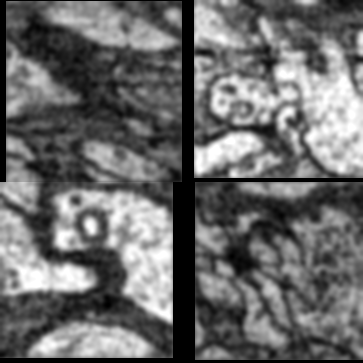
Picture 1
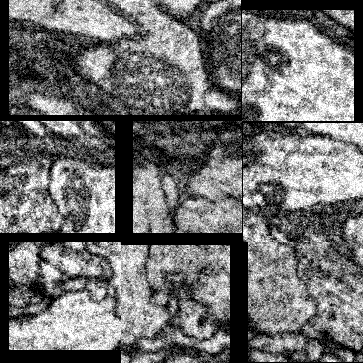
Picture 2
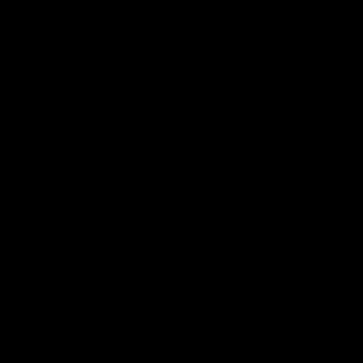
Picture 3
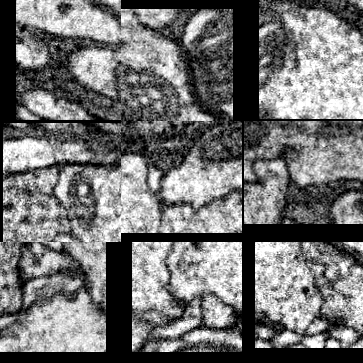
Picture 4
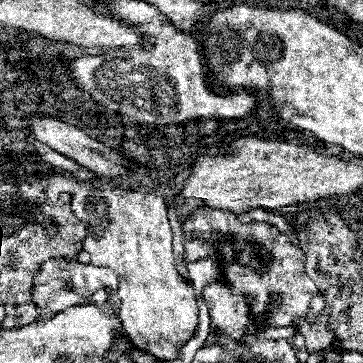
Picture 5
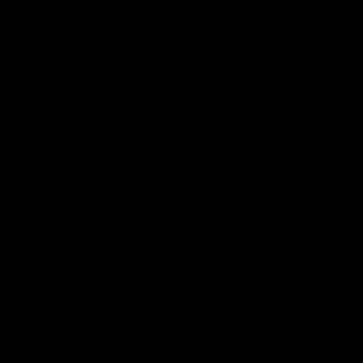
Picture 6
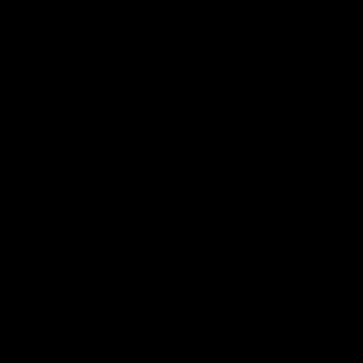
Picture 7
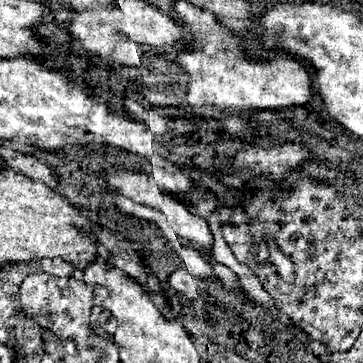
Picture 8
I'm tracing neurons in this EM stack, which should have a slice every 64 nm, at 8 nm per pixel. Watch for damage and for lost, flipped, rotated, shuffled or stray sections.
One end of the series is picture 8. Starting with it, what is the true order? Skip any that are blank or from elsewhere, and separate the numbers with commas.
8, 1, 5, 2, 4

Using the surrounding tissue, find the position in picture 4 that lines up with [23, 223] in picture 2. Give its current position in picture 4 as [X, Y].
[31, 235]

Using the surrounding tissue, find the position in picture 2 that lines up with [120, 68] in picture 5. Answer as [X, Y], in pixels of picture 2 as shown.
[133, 61]

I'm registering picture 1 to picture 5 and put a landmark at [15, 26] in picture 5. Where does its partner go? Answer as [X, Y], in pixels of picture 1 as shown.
[35, 27]

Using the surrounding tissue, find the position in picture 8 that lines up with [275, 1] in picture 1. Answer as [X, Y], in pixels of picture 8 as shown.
[85, 198]

